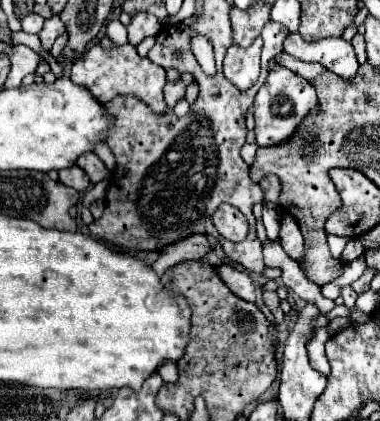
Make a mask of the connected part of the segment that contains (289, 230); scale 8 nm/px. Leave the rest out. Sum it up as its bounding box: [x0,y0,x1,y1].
[278,215,304,261]

